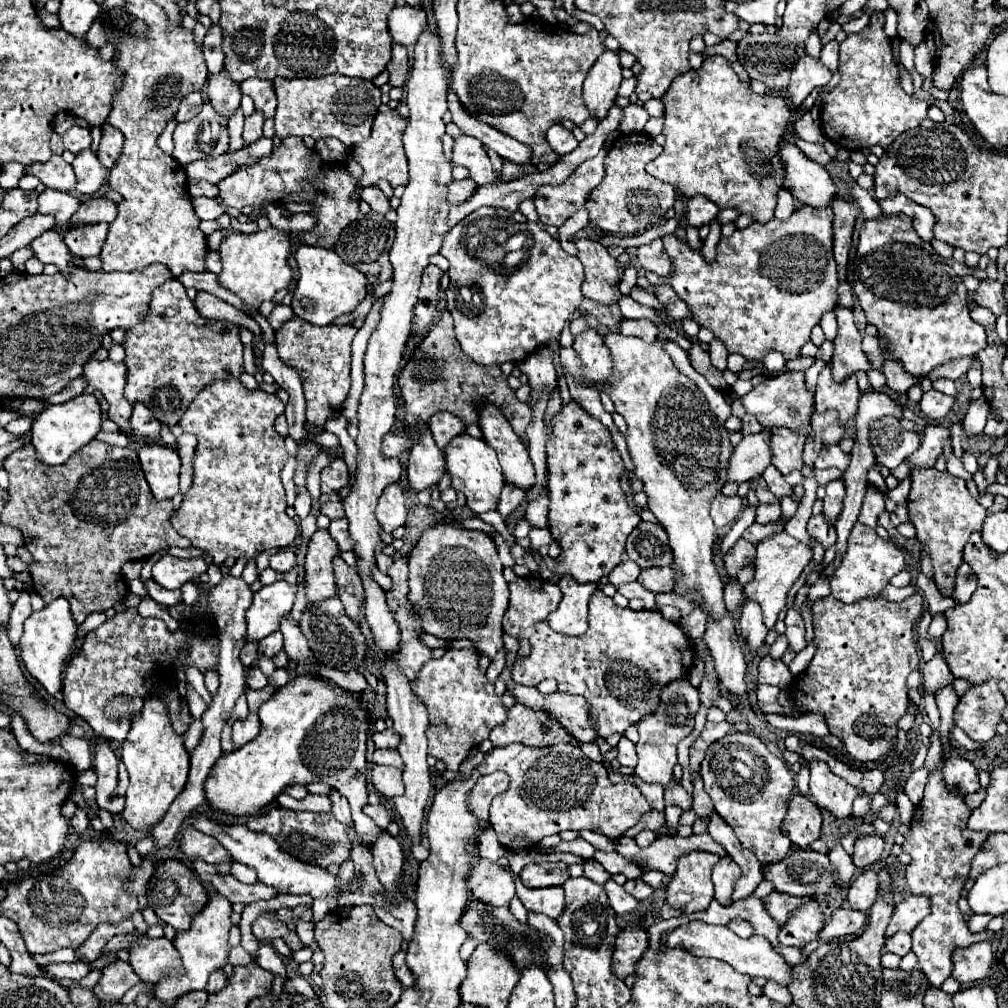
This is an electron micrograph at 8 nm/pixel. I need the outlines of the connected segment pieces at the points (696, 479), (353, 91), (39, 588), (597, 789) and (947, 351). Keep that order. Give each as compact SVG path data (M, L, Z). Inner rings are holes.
M609 333L603 337L603 341L609 349L613 361L615 361L615 373L613 373L611 381L607 381L607 383L603 383L603 385L595 385L595 387L611 397L611 401L615 403L615 411L617 411L619 415L623 415L623 419L627 421L627 427L629 427L629 429L627 429L627 447L629 447L631 459L633 459L633 463L635 463L635 473L637 473L637 477L639 477L639 479L643 481L643 485L645 485L645 493L647 493L647 497L649 497L649 503L647 503L649 509L651 509L653 515L661 521L663 529L665 529L667 535L669 535L669 545L671 545L671 549L673 549L673 567L681 571L681 577L679 577L679 583L677 583L677 587L675 587L675 593L677 593L677 595L701 593L701 595L703 595L703 603L699 603L701 609L705 609L705 611L707 611L709 615L713 615L713 617L721 617L721 615L725 613L725 603L723 603L723 581L721 581L721 577L719 577L719 573L717 573L717 567L715 567L715 561L713 561L715 525L713 525L713 519L711 519L711 515L709 515L709 507L711 507L713 497L721 493L721 489L723 489L723 485L725 485L725 481L727 481L727 469L729 469L729 461L727 461L727 459L731 457L731 451L733 451L733 447L727 445L727 429L719 425L717 415L711 411L711 407L709 407L705 395L699 391L699 387L693 383L693 379L685 377L685 375L675 367L675 363L671 361L671 357L663 351L663 343L661 343L661 341L643 343L641 339L635 339L633 336L626 337L621 335L621 333Z
M339 73L317 77L317 79L281 79L275 81L277 93L277 115L275 115L275 133L277 137L313 137L315 141L325 137L335 137L347 147L363 143L375 119L375 113L381 105L381 91L371 81L351 79Z
M93 439L67 463L51 467L39 459L33 445L25 445L5 461L5 471L9 473L11 499L1 513L1 521L17 527L23 533L25 547L33 555L33 563L29 563L33 591L41 595L45 603L65 597L77 625L81 625L87 615L95 611L103 613L127 597L129 591L121 577L123 563L141 561L159 549L191 547L191 541L181 537L171 525L171 501L155 501L155 497L151 497L151 489L133 447L123 449Z
M513 743L493 747L477 769L481 775L505 771L511 779L509 789L497 795L489 809L489 823L499 843L509 851L535 847L527 845L527 841L539 843L543 837L565 829L589 829L617 841L651 809L633 783L611 783L607 769L585 757L585 753L573 745L527 747Z
M881 215L873 221L865 221L855 257L853 291L865 311L867 323L875 325L879 331L879 347L885 357L899 361L911 375L925 377L937 365L975 355L987 345L985 331L969 317L967 287L963 285L963 279L949 267L949 263L941 255L933 251L929 243L925 243L915 233L909 217Z

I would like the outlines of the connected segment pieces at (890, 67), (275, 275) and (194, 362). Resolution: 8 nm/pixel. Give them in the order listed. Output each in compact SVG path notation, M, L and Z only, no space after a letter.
M871 15L869 25L861 33L851 33L839 49L841 81L821 103L821 129L835 145L859 151L873 145L891 145L903 131L919 128L927 118L929 105L909 97L899 81L899 69L891 57L891 41L883 31L885 15Z
M275 227L255 233L231 233L229 237L225 237L219 249L223 263L223 271L219 275L221 285L241 297L241 301L245 301L249 309L257 311L261 301L269 301L279 289L285 289L293 279L293 269L287 263L293 255L291 239L291 233Z
M169 279L155 289L143 325L125 335L125 353L129 371L125 397L131 403L145 403L169 427L181 419L203 387L215 379L239 377L243 367L243 345L237 325L203 319L177 279Z

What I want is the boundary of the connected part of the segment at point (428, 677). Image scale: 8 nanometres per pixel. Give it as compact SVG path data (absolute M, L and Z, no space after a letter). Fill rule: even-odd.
M447 649L441 659L431 659L423 665L411 685L413 693L427 707L429 753L443 761L449 771L457 771L469 751L479 747L497 725L507 721L507 709L503 707L501 697L495 695L495 687L487 681L485 671L479 667L479 653L473 649Z

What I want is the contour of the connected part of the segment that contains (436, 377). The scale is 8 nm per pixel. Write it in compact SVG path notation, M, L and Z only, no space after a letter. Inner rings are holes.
M447 311L441 313L439 321L433 325L429 335L423 337L421 345L415 349L415 359L411 359L403 367L399 375L399 389L407 409L405 427L429 423L429 419L439 411L449 411L465 423L477 423L477 401L495 403L503 411L517 435L525 435L525 429L531 421L531 407L515 397L515 391L509 387L507 375L503 375L501 367L497 363L483 367L471 361L471 357L467 357L461 351L461 345L453 333L453 317Z

